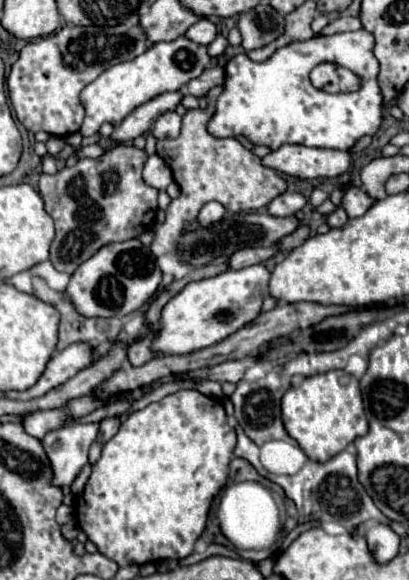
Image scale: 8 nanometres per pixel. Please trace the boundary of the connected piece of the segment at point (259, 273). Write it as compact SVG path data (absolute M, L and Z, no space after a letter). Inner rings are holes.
M257 263L185 285L183 291L163 307L161 325L153 339L155 351L163 355L187 355L191 351L211 347L233 335L261 313L269 279L269 269L263 263Z

